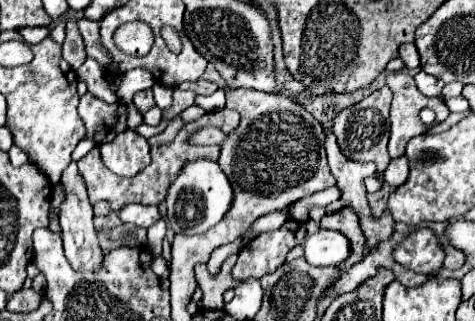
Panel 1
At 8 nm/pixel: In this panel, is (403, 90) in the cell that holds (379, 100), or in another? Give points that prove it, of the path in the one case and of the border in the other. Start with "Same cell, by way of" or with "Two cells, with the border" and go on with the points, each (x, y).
Two cells, with the border (386, 86), (393, 93), (390, 109), (390, 134), (387, 144), (387, 150), (391, 158)

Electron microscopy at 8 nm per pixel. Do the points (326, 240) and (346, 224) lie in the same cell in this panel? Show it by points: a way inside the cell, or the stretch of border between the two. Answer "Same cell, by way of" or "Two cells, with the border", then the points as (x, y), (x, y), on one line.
Two cells, with the border (320, 228), (337, 231), (348, 239), (349, 255), (347, 261), (341, 262), (341, 265), (337, 267)

